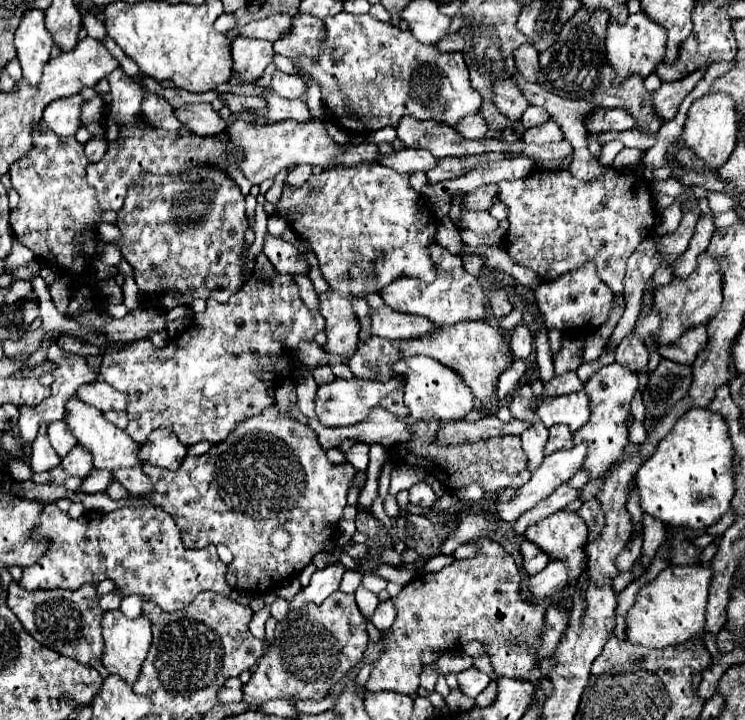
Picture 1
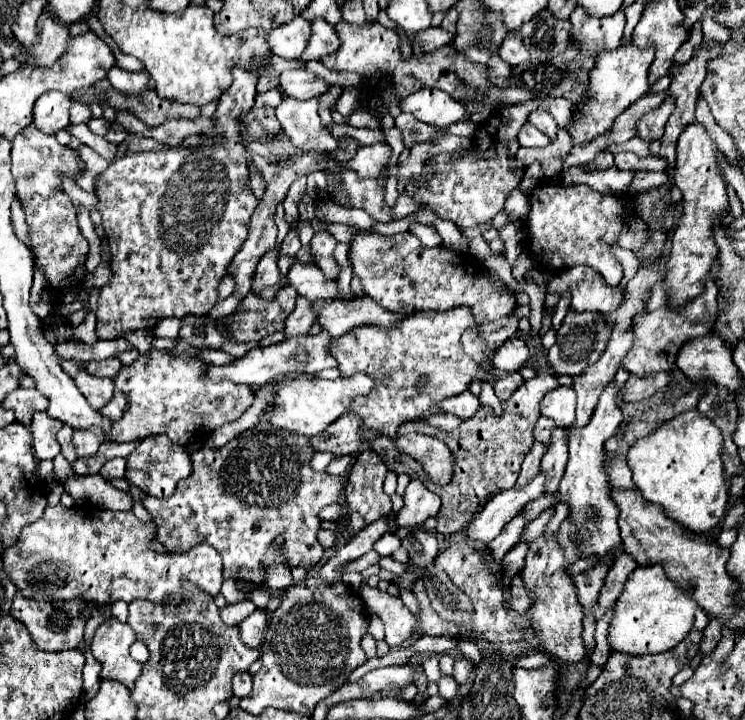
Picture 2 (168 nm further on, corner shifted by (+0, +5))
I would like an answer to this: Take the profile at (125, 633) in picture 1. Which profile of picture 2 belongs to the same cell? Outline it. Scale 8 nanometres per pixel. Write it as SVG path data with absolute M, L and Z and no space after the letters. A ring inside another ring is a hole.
M115 617L97 627L91 641L91 653L101 663L101 679L115 679L127 689L135 687L141 673L141 663L129 657L129 647L135 643L135 633L127 623L119 623Z

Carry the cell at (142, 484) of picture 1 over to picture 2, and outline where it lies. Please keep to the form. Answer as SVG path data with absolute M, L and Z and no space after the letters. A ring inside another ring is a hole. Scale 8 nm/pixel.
M111 459L111 461L105 461L105 465L101 467L99 475L103 479L121 479L125 475L125 465L127 461L125 459Z

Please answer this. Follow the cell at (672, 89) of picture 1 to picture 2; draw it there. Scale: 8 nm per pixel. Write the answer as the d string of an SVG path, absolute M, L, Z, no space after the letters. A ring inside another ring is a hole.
M669 97L659 109L643 115L639 121L637 121L637 137L645 139L645 141L655 141L655 139L661 139L663 137L663 129L665 129L665 123L669 119L669 115L673 113L675 105L673 105L673 97Z

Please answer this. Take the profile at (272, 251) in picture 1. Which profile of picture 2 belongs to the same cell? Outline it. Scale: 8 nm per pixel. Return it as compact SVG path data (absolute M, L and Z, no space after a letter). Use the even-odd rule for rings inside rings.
M295 261L287 273L289 285L297 289L299 295L303 295L309 301L315 299L339 299L339 287L337 281L325 279L319 267L315 265L301 265Z

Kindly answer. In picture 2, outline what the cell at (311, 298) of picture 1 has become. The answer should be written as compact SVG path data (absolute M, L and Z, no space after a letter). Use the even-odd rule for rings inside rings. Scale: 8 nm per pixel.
M297 297L297 307L285 321L285 337L305 335L309 333L309 327L313 323L315 323L315 315L311 311L311 303L305 297Z

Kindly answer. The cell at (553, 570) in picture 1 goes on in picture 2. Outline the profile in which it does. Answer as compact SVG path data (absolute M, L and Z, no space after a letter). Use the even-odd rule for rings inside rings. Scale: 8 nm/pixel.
M515 575L511 579L511 585L509 585L509 607L517 613L517 615L523 615L527 611L527 607L533 603L531 597L527 595L525 587L523 587L523 581L521 581L521 575Z

